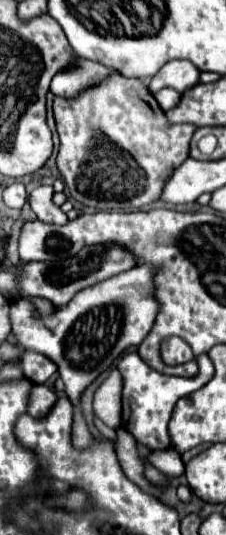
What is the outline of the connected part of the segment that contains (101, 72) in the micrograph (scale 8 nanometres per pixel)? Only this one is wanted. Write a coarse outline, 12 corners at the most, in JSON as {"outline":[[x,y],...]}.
{"outline":[[80,60],[52,78],[50,92],[60,98],[80,96],[114,70]]}

